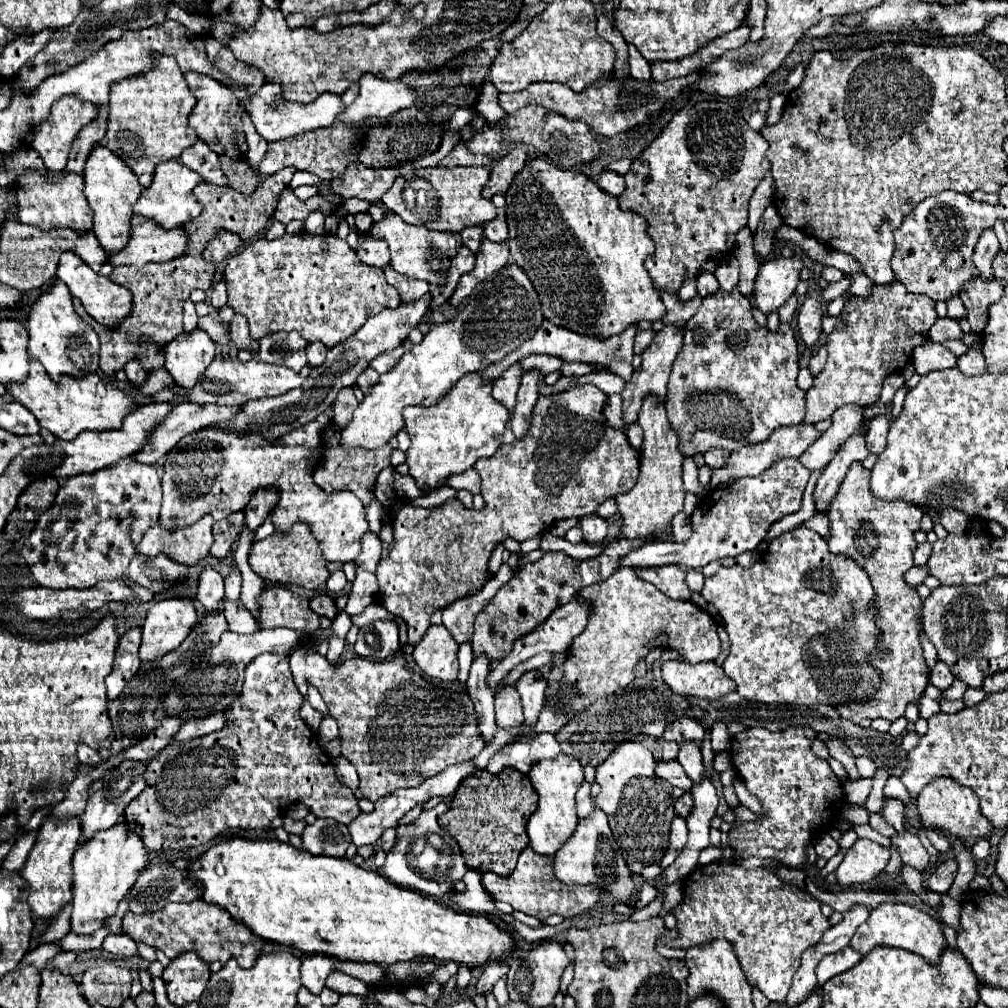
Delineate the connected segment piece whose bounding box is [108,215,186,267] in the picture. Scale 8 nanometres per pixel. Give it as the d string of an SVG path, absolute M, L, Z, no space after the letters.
M132 217L132 233L128 239L128 247L120 253L112 253L108 263L112 267L118 265L134 265L142 267L148 261L168 261L182 255L186 249L186 235L182 229L162 229L146 217Z

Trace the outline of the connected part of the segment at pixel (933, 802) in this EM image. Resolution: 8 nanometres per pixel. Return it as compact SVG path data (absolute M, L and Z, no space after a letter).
M936 777L920 791L918 813L926 829L932 829L932 827L946 829L960 839L986 837L992 831L992 823L980 813L980 799L976 797L976 793L972 793L972 789L964 789L962 785L956 785L956 781L948 777Z

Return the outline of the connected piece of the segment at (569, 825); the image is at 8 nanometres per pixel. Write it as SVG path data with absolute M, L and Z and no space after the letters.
M560 753L556 761L538 761L532 765L528 773L536 793L538 793L538 807L528 819L528 837L530 847L536 849L540 855L554 855L560 845L574 833L578 815L576 815L576 801L574 795L584 781L584 767L578 759L568 757L566 753Z

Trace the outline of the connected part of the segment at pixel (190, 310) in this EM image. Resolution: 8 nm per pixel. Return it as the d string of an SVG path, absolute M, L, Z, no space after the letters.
M188 299L188 301L184 303L184 331L196 329L196 321L198 321L198 315L196 315L194 303Z

